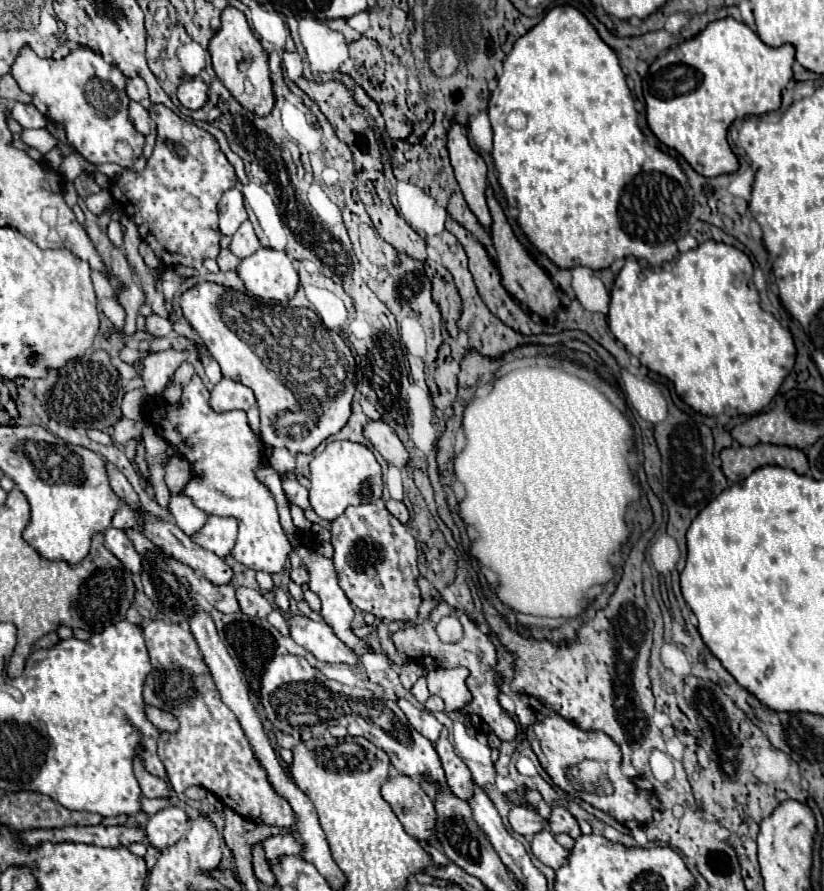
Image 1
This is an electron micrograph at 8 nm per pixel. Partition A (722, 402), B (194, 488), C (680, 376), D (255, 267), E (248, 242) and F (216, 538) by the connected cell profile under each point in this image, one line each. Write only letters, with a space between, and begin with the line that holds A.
A C
B
D
E
F

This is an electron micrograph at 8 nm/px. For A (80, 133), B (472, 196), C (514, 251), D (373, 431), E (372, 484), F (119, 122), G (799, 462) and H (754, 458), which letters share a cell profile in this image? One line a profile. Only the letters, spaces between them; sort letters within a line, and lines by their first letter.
A F
B
C
D
E
G H

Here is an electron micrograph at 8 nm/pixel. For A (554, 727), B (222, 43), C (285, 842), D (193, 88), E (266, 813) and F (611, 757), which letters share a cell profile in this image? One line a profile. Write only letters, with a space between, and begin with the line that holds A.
A F
B
C
D
E

